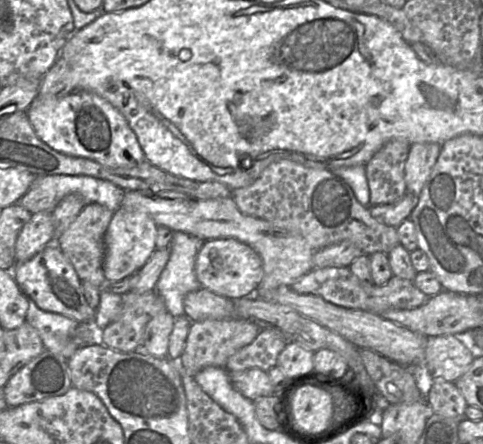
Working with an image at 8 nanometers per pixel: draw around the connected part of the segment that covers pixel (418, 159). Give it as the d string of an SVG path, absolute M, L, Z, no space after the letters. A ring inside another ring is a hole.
M414 143L410 145L405 166L407 193L418 197L439 157L438 143Z

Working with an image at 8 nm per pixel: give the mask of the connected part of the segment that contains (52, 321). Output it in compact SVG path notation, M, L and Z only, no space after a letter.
M29 298L26 322L37 330L44 349L48 351L68 359L79 348L75 339L79 323L67 316L41 310Z

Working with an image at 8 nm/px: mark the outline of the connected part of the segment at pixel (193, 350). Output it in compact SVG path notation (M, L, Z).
M223 319L192 322L185 346L178 359L183 374L194 377L197 372L208 366L224 368L230 356L239 349L254 341L260 332L260 327L250 320Z

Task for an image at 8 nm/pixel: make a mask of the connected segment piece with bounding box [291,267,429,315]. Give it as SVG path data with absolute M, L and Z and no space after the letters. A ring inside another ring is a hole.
M349 267L315 268L295 281L291 288L296 293L316 295L340 307L367 311L377 315L391 309L417 308L429 299L409 280L393 275L385 285L378 286L359 280Z

